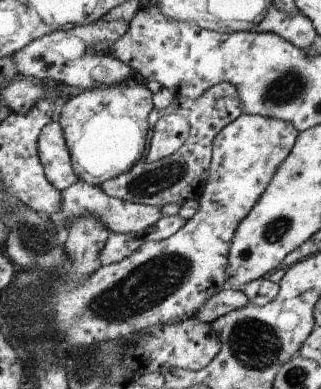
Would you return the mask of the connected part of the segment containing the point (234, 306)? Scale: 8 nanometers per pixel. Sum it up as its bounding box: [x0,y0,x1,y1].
[198,288,250,324]

